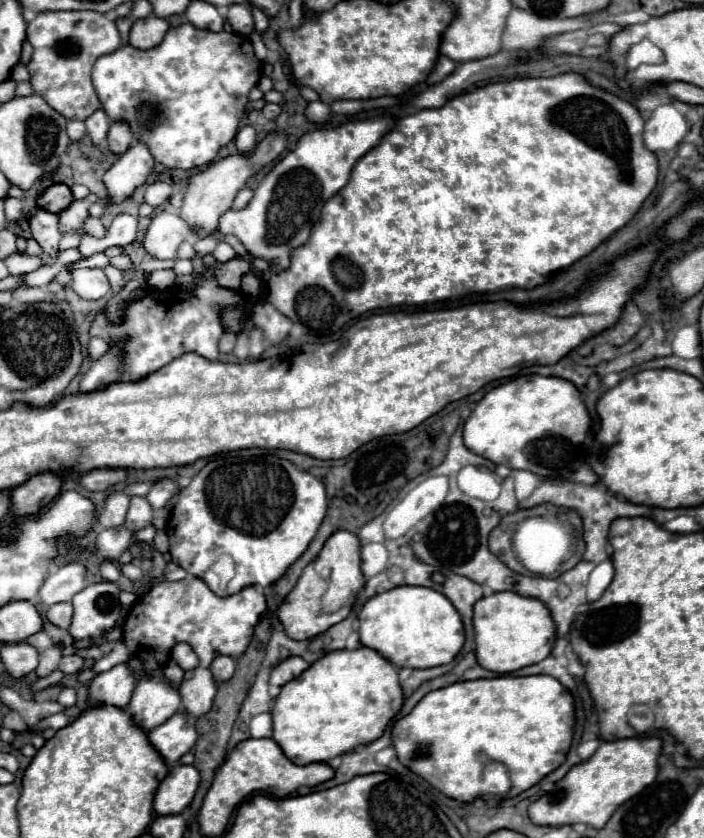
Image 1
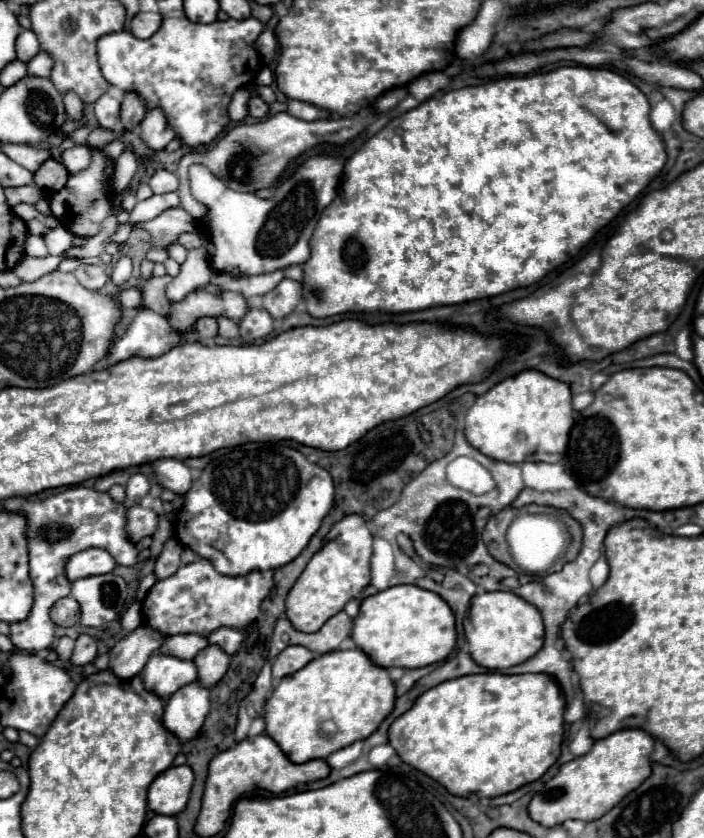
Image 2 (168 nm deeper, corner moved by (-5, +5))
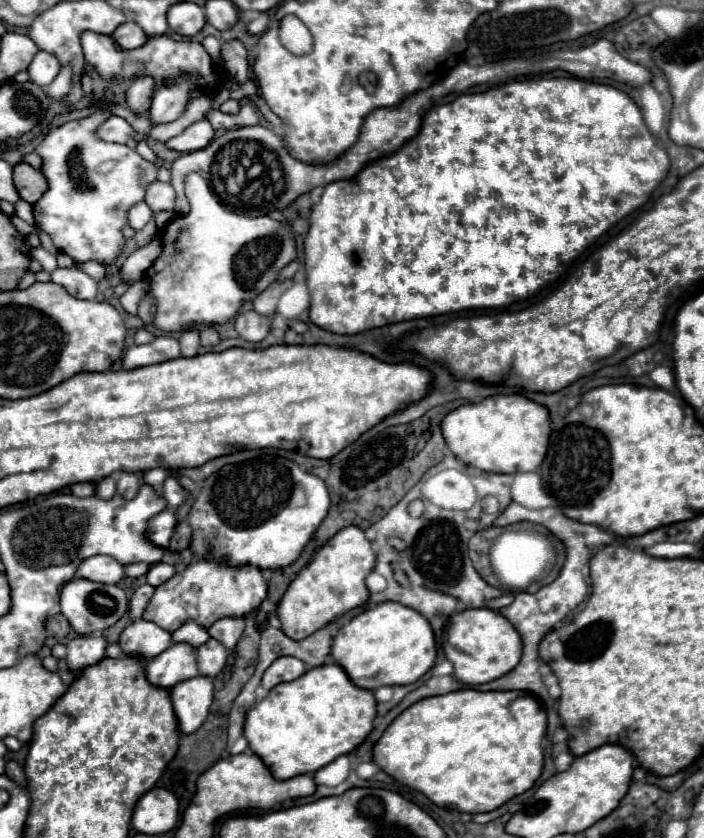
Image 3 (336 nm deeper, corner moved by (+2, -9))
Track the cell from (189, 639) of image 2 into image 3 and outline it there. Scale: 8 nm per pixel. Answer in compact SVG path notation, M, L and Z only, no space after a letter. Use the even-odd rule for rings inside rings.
M187 619L179 629L173 631L173 643L183 643L185 641L185 643L189 643L193 647L199 647L207 639L209 639L207 629L201 627L199 623L195 623L193 619Z

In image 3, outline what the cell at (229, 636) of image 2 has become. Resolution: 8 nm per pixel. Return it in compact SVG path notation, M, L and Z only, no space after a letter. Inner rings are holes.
M223 617L223 619L217 619L211 627L209 627L209 635L215 637L217 641L221 641L227 649L233 649L235 643L239 641L239 637L243 635L243 629L245 629L245 619L239 617Z

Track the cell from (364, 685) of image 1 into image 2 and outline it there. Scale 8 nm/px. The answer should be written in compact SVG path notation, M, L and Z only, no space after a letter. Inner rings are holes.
M362 649L330 651L280 681L264 707L266 731L292 763L326 759L330 753L370 737L390 715L394 701L396 687L388 669L376 665Z

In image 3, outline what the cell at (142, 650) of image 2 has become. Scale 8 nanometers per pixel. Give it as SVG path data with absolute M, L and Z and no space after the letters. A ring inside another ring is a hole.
M137 619L121 633L119 643L123 655L139 655L151 659L163 653L171 645L171 633L161 629L157 623L151 623L147 619Z

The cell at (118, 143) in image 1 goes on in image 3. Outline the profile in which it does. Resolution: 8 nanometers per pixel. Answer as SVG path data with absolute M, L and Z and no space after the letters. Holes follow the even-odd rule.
M149 75L135 77L125 93L125 99L127 99L127 105L131 107L131 111L135 111L135 113L147 111L151 105L153 91L155 91L155 81Z

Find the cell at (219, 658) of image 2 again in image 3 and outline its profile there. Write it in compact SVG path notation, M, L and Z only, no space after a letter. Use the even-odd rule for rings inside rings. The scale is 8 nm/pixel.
M209 639L201 647L197 647L199 673L215 677L223 669L223 665L227 661L227 655L229 655L229 651L217 639Z

